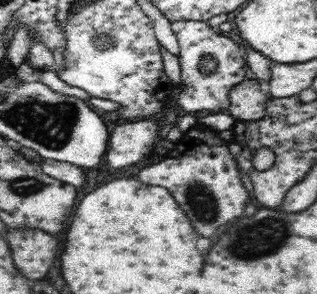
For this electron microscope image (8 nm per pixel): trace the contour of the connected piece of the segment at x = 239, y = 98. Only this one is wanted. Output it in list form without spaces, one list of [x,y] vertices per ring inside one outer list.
[[[244,79],[230,91],[228,109],[234,121],[253,122],[266,115],[268,96],[260,91],[260,80]]]

